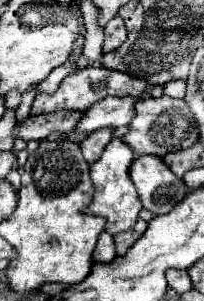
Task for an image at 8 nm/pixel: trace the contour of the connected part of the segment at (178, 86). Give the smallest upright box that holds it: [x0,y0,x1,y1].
[165,81,185,99]

